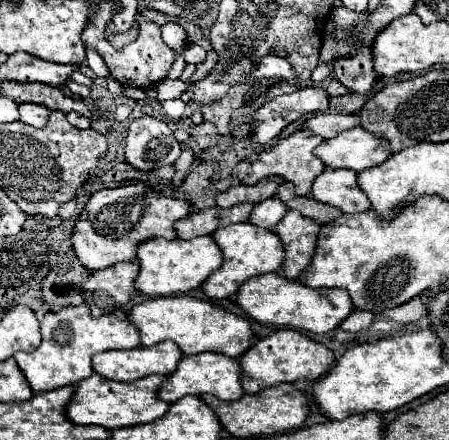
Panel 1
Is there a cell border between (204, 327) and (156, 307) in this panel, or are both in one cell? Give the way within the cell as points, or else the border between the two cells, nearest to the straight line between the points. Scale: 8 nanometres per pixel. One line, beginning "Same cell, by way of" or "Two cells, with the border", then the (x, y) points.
Same cell, by way of (179, 325)

